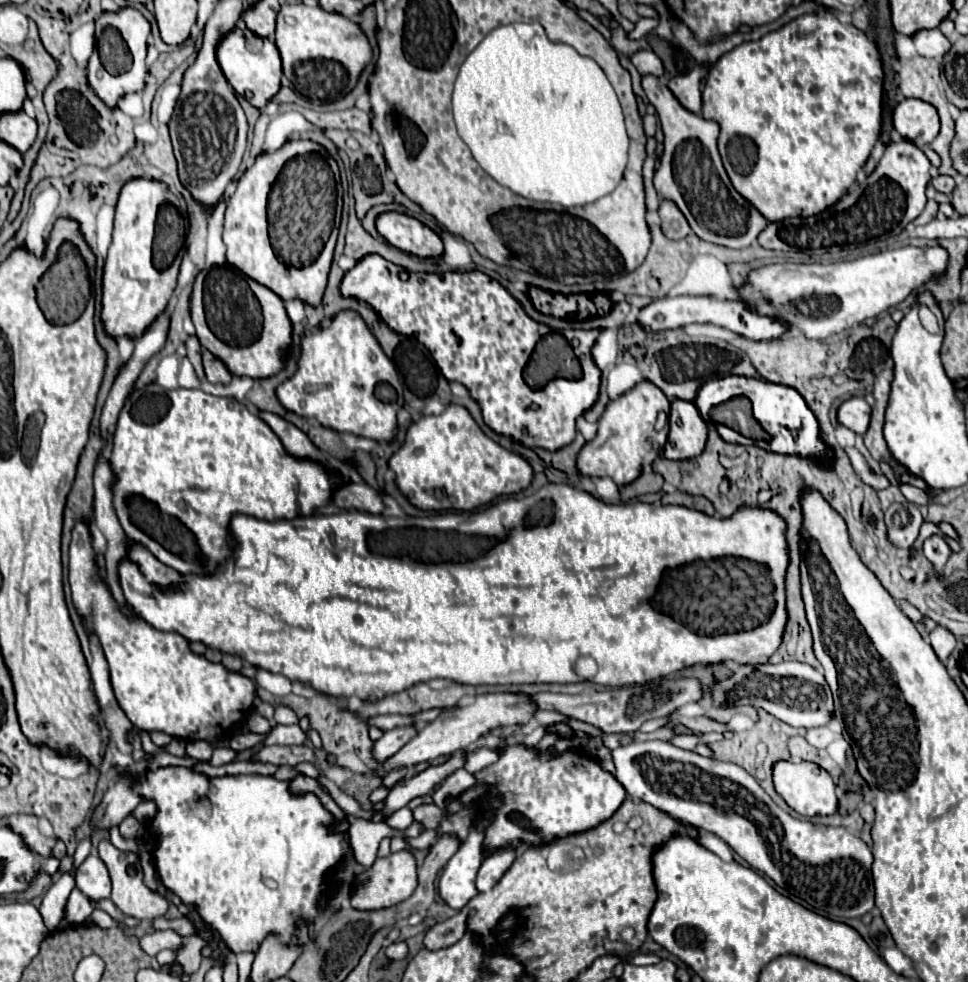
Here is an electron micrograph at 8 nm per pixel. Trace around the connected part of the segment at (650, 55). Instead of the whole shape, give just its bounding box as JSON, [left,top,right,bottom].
[632,51,664,77]

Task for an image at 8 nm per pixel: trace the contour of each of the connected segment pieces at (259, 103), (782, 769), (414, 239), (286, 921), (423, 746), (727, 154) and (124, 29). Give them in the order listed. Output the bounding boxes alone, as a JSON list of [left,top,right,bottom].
[[216,27,282,109],[774,761,838,817],[376,213,444,257],[146,767,354,953],[370,693,536,777],[702,9,882,221],[88,7,150,105]]

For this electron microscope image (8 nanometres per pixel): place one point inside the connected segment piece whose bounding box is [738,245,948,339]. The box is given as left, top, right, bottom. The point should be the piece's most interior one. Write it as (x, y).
(821, 300)

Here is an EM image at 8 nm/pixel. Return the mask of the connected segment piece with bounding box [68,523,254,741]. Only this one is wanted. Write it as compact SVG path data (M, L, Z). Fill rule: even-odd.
M78 523L72 531L72 543L70 543L70 587L72 587L72 601L78 609L78 613L84 617L84 625L90 633L96 633L104 651L104 657L108 661L110 669L110 683L114 689L114 695L118 699L118 705L128 715L132 725L136 729L144 731L162 731L172 737L184 739L184 741L198 741L198 739L212 739L212 737L224 737L226 731L248 717L250 705L254 703L254 683L240 675L226 671L220 663L208 663L202 655L194 655L188 649L188 641L178 633L164 633L154 627L150 627L142 619L128 619L118 609L118 603L114 601L108 585L98 577L96 561L94 561L94 549L92 549L92 537L88 531L88 525Z

